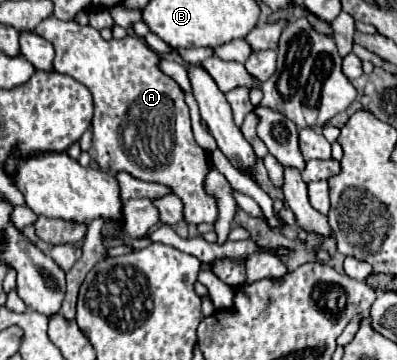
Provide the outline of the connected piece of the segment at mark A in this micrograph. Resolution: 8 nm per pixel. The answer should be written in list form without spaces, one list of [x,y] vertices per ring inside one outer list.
[[[48,17],[38,27],[36,33],[54,45],[54,71],[66,73],[86,85],[94,97],[94,119],[92,119],[92,133],[94,141],[90,147],[90,157],[102,167],[110,171],[126,171],[136,179],[154,181],[172,189],[174,195],[180,197],[184,203],[184,219],[186,223],[216,223],[218,221],[218,201],[206,193],[204,179],[208,175],[208,155],[192,135],[190,113],[184,101],[184,91],[180,85],[160,71],[158,61],[160,57],[142,43],[138,37],[124,37],[120,41],[110,39],[104,41],[100,33],[90,25],[78,25],[76,21],[62,21]]]

